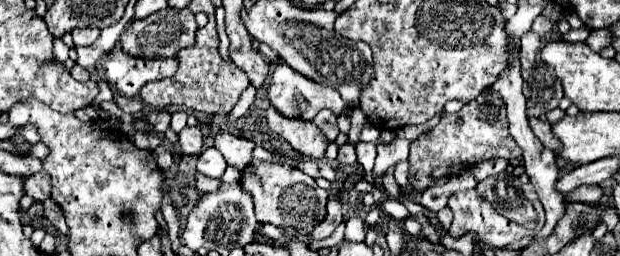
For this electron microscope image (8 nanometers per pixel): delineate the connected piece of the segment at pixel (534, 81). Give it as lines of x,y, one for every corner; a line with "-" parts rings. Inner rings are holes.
537,61
533,69
523,71
523,95
527,97
527,115
539,117
555,109
563,99
561,81
549,65

